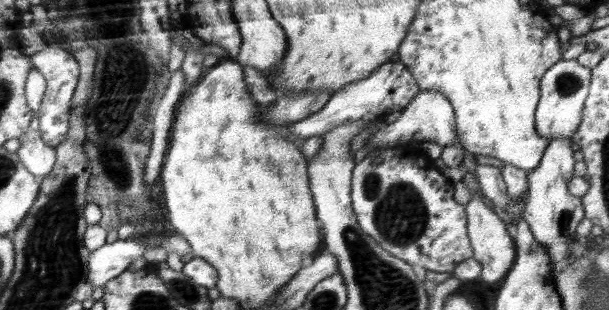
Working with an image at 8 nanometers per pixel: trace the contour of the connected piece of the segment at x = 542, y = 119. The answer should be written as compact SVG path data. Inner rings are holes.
M561 57L540 79L540 101L536 107L536 131L543 139L549 141L564 137L570 139L576 133L583 118L584 101L588 96L589 84L591 81L591 69L579 65L575 59Z

